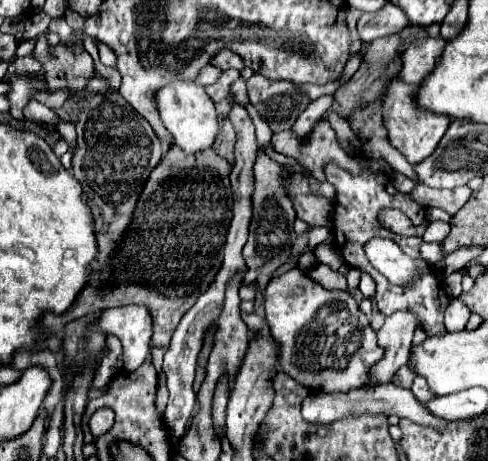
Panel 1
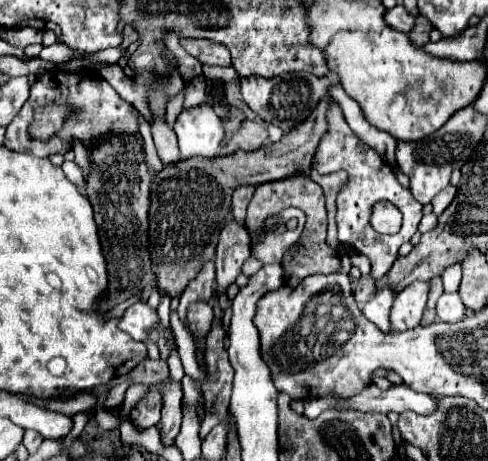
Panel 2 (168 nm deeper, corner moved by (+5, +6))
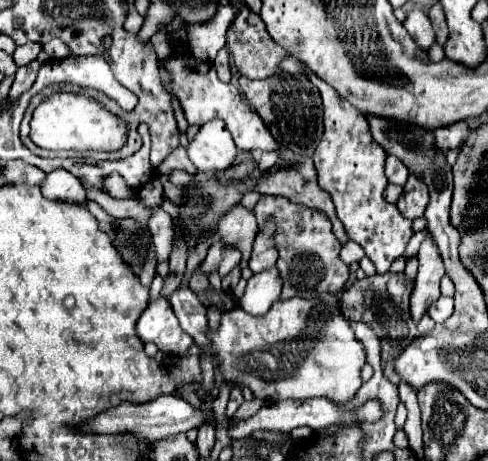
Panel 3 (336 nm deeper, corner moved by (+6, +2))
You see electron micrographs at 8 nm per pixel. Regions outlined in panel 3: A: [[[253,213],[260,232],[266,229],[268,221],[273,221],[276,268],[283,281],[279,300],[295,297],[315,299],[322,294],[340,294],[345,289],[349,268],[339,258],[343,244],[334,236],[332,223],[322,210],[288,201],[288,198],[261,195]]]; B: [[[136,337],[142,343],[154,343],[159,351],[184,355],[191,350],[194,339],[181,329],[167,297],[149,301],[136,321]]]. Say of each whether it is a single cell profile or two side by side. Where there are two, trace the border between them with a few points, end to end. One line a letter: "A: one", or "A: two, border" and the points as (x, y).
A: one
B: one

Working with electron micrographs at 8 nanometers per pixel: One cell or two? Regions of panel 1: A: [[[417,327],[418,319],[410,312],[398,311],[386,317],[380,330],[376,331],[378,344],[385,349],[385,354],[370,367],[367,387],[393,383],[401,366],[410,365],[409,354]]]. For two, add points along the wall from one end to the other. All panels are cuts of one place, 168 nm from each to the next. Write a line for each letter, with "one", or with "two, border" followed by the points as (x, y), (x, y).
A: one

